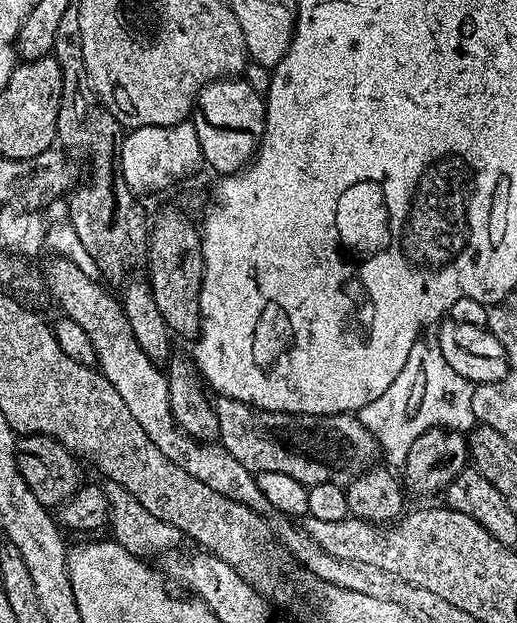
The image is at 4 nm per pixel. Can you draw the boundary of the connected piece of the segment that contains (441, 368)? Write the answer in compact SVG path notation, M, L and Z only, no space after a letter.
M418 339L411 347L411 355L407 355L407 363L403 363L403 371L395 375L395 383L379 395L371 403L359 410L359 419L367 431L375 435L380 452L390 466L404 466L407 451L411 451L411 443L423 435L428 429L459 429L469 431L478 424L471 411L471 395L474 391L472 381L463 379L456 373L447 359L443 359L443 351L439 351L436 340Z

